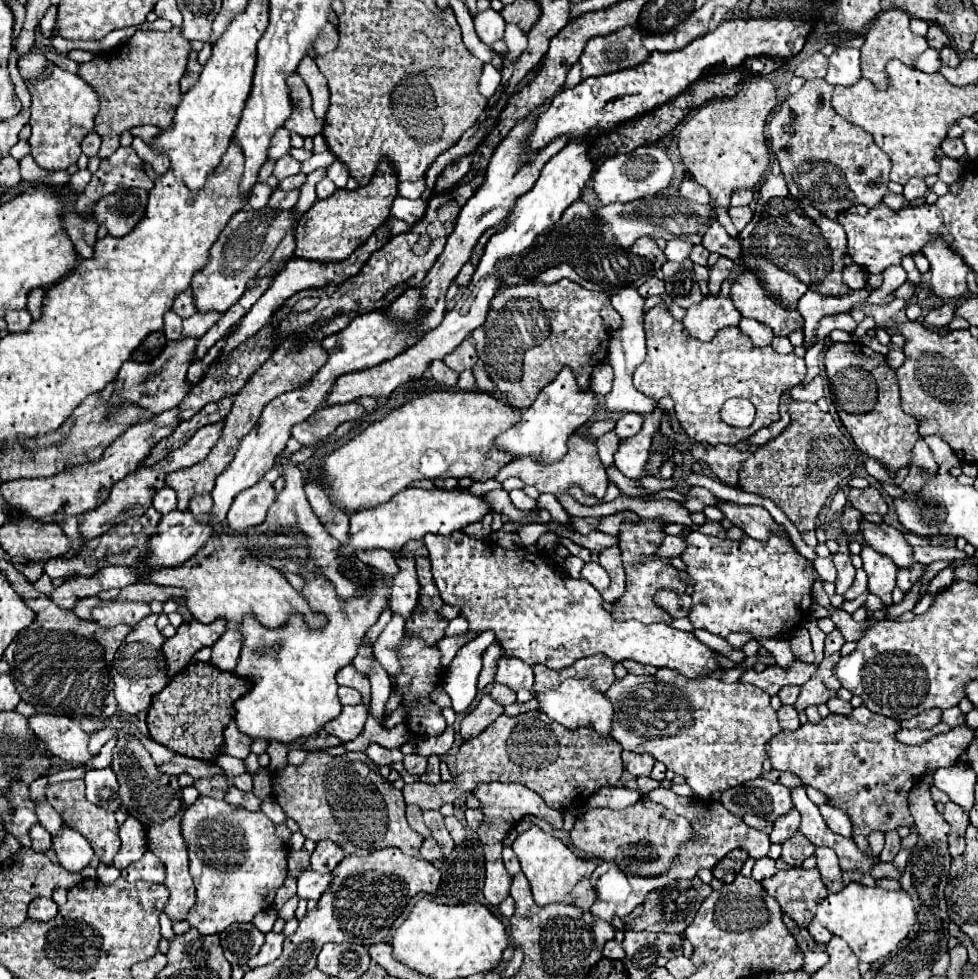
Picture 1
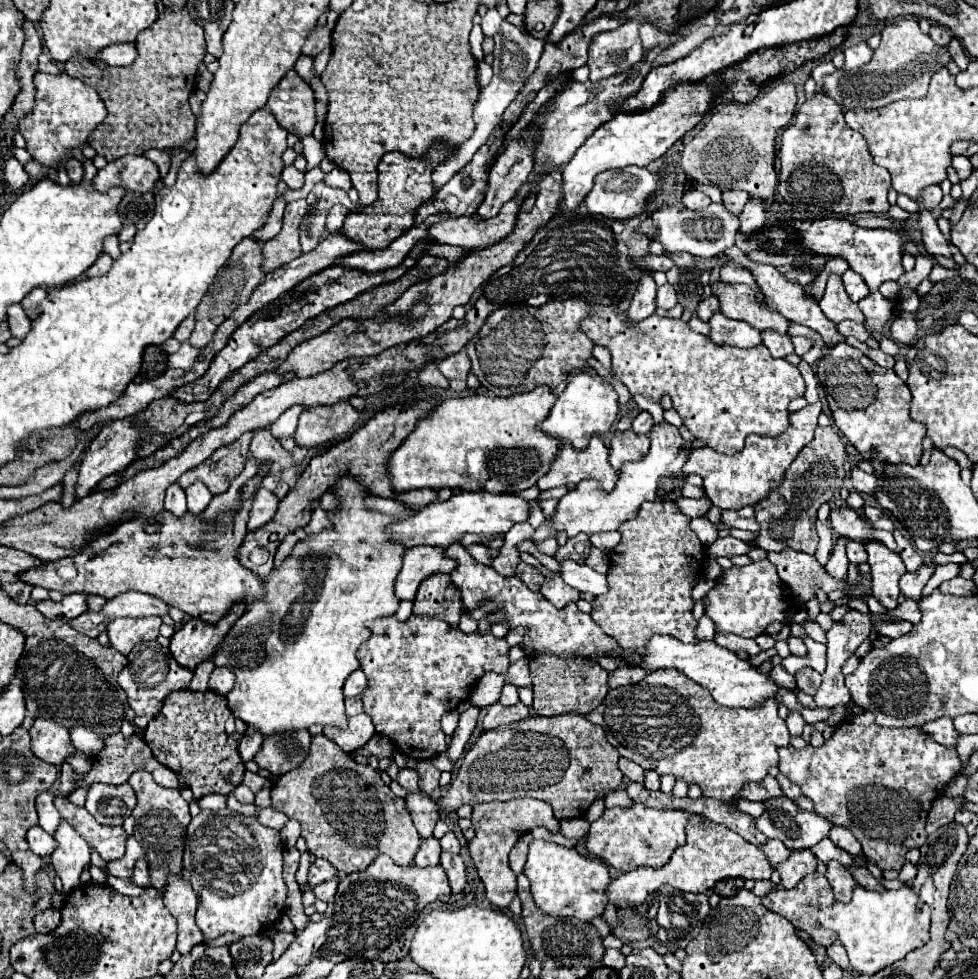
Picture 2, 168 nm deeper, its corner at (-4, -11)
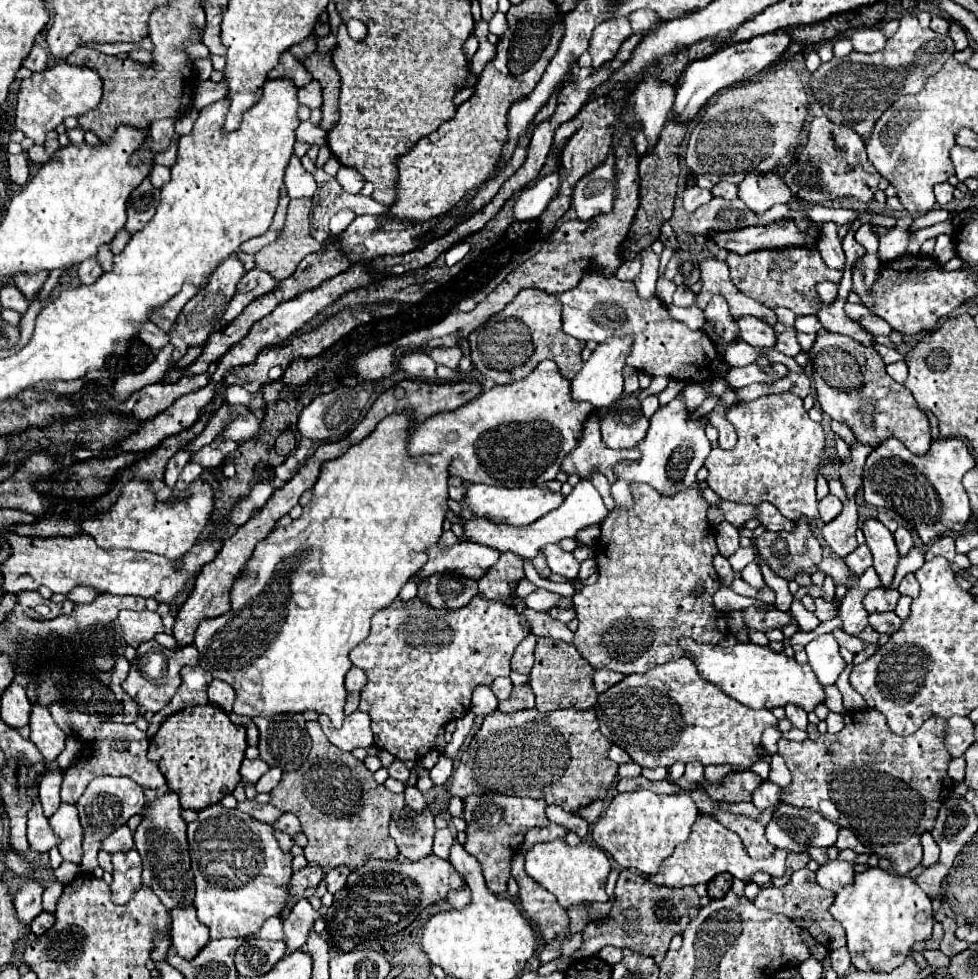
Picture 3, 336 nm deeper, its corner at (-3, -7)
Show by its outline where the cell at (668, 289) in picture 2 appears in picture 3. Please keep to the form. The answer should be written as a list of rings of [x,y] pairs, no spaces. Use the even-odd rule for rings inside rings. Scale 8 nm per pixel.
[[[678,286],[674,296],[672,296],[672,304],[676,304],[676,306],[690,306],[690,304],[694,304],[694,298],[696,296],[694,296],[694,292],[690,288]]]

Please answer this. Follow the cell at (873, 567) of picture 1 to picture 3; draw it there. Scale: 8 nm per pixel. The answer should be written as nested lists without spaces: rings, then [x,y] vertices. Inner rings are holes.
[[[876,518],[866,520],[862,526],[862,532],[866,538],[866,546],[870,548],[870,552],[874,556],[874,570],[878,572],[882,586],[888,588],[894,580],[896,564],[900,560],[896,544],[894,544],[894,536]]]

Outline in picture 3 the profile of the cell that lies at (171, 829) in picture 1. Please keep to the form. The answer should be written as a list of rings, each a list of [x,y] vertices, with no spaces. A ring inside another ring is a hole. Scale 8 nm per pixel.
[[[194,906],[172,908],[170,918],[172,918],[172,932],[170,932],[172,946],[182,958],[190,960],[210,940],[208,928],[204,928],[204,924],[198,922]]]

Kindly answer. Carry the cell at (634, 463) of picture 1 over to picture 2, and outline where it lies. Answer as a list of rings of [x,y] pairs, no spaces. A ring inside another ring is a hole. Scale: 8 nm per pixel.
[[[633,430],[625,432],[613,432],[613,440],[609,446],[609,462],[613,468],[621,468],[623,462],[639,460],[649,450],[649,438],[647,436],[635,436]]]

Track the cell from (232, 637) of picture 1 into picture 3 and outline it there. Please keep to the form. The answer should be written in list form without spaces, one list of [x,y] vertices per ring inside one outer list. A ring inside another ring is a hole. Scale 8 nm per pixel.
[[[214,678],[208,686],[208,698],[210,698],[210,702],[218,704],[220,708],[224,708],[230,714],[232,702],[234,702],[234,688],[230,684]]]

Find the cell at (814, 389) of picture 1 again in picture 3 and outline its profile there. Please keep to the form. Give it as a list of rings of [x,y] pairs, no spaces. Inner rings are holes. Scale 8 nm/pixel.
[[[790,392],[762,396],[752,402],[742,402],[736,408],[728,410],[728,420],[738,430],[738,442],[732,450],[712,448],[704,466],[708,468],[708,486],[724,500],[738,504],[756,504],[770,502],[780,514],[788,520],[796,520],[796,516],[808,516],[810,520],[818,518],[818,500],[816,500],[816,466],[820,462],[820,450],[824,446],[824,430],[820,424],[812,422],[808,412],[802,406],[802,400]]]

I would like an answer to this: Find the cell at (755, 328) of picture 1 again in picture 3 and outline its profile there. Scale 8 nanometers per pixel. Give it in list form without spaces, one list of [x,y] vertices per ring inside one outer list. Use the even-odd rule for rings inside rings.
[[[782,324],[774,326],[774,334],[776,334],[776,350],[786,354],[786,356],[796,356],[800,350],[798,342],[796,342],[796,328],[788,328]]]

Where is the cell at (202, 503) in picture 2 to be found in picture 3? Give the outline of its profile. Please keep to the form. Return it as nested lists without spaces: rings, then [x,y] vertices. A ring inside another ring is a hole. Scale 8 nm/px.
[[[190,462],[188,466],[184,466],[184,470],[182,470],[180,478],[178,478],[176,490],[180,490],[180,492],[188,490],[188,486],[190,486],[194,480],[198,480],[198,478],[200,478],[200,474],[202,474],[202,466],[200,466],[200,464],[192,464],[192,462]]]

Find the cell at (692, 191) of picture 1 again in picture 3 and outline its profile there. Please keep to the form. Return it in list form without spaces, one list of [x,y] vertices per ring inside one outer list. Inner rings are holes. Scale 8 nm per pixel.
[[[690,186],[684,190],[684,208],[686,212],[694,212],[700,204],[708,202],[712,198],[710,190],[704,190],[700,186]]]

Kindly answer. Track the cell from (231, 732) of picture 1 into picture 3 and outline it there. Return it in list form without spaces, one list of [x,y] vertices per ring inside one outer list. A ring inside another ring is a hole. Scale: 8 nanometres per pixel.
[[[230,714],[230,720],[232,720],[234,724],[242,724],[242,726],[246,728],[246,738],[248,738],[248,746],[256,746],[256,744],[258,744],[258,728],[256,728],[256,724],[252,722],[252,718]]]

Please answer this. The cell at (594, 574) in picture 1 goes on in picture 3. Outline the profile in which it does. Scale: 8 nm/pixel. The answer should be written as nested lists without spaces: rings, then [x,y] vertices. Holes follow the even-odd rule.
[[[550,544],[546,548],[542,548],[542,552],[548,558],[548,566],[554,574],[564,576],[566,580],[574,580],[578,576],[578,562],[572,556],[572,552],[564,552],[558,544]]]

